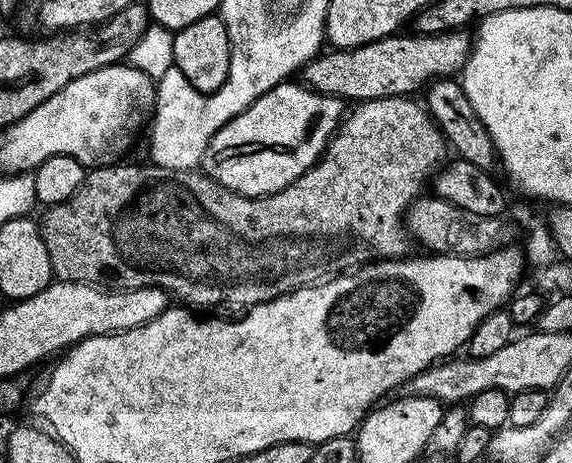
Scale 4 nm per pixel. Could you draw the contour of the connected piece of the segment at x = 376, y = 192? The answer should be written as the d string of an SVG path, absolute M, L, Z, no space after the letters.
M404 95L355 103L352 107L354 109L351 112L349 109L345 113L342 123L338 125L336 135L330 139L326 151L318 161L300 178L296 178L296 182L292 182L284 190L267 196L242 196L238 192L220 186L212 177L201 171L181 172L171 168L159 168L153 162L145 162L146 164L115 162L91 167L80 190L76 190L76 194L72 194L68 202L51 204L43 211L46 213L40 216L44 246L48 246L48 256L52 258L54 275L58 280L67 280L73 284L94 284L102 282L105 276L118 276L119 282L122 283L119 285L123 289L163 288L175 301L185 302L198 309L214 308L217 304L246 304L245 306L263 304L274 300L277 296L295 292L297 288L321 284L331 276L341 276L343 272L349 272L375 260L397 260L405 257L408 252L406 249L408 233L404 227L406 209L423 195L422 187L425 186L426 179L430 175L430 179L435 175L436 169L447 159L446 152L448 153L448 141L442 135L441 128L434 123L429 111L419 101L418 105L414 100L416 99Z

